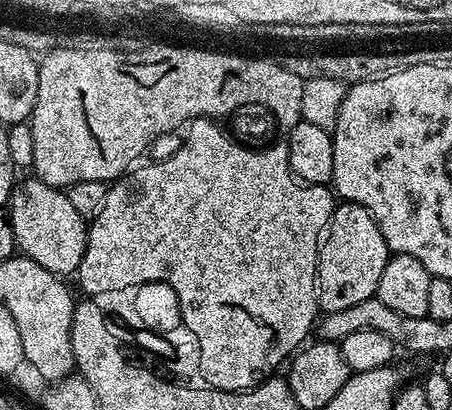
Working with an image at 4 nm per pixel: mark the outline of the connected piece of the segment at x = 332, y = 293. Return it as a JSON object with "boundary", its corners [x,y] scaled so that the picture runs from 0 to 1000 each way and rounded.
{"boundary":[[[779,490],[743,498],[732,539],[719,561],[719,580],[701,612],[701,712],[706,749],[717,766],[763,759],[785,739],[830,722],[834,690],[843,690],[843,661],[861,610],[852,573],[834,554],[825,524]]]}

